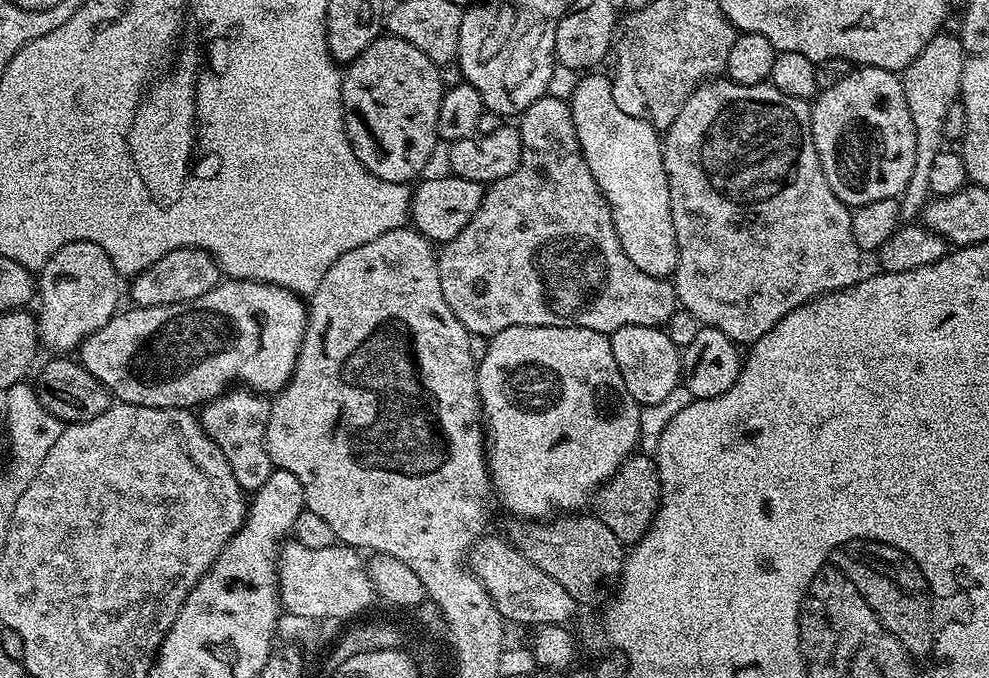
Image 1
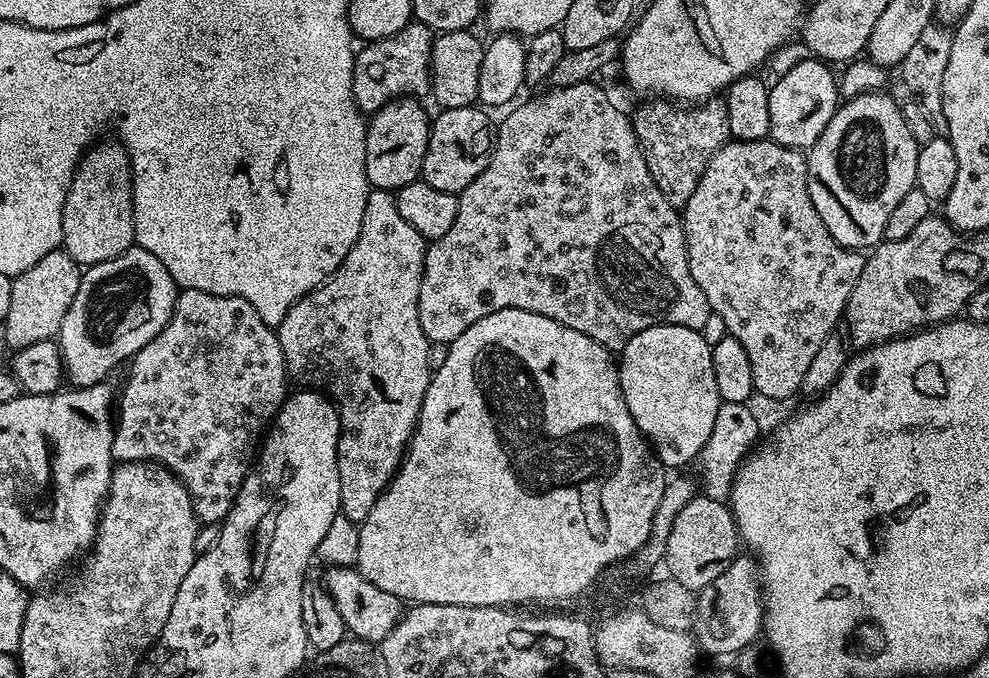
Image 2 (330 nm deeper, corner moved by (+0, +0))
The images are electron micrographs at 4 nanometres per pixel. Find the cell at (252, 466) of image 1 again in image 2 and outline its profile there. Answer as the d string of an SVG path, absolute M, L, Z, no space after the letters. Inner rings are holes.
M186 288L177 295L176 313L170 318L168 325L154 339L146 342L146 346L142 346L142 350L136 352L127 368L128 377L124 380L124 389L118 392L118 423L115 425L112 438L113 461L147 460L159 462L163 467L169 468L186 486L197 518L205 525L219 525L230 514L230 510L238 498L238 490L242 490L242 482L248 477L258 455L262 437L272 421L275 420L277 412L280 411L280 407L290 392L290 387L288 388L290 377L287 368L284 367L282 346L278 342L275 331L270 326L266 326L266 322L262 322L258 310L254 310L254 306L250 306L250 302L246 302L246 298L206 294L202 290Z

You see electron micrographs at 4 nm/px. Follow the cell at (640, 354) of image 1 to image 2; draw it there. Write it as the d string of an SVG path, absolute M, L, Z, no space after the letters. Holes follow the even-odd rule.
M681 324L650 326L634 334L618 356L626 406L638 430L668 470L683 469L683 464L699 457L710 430L714 430L714 418L718 418L722 401L714 382L712 344L704 335L703 331Z

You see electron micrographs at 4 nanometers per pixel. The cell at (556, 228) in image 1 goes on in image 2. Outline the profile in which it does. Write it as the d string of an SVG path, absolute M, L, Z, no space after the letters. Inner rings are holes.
M596 82L565 88L553 87L549 91L526 101L525 104L517 103L501 124L499 121L492 157L486 170L482 170L482 174L478 174L478 178L474 178L470 186L458 193L458 214L454 218L454 226L450 226L450 230L446 230L442 238L427 245L422 286L418 290L418 322L422 322L426 338L434 344L449 345L463 332L470 330L470 326L474 326L478 318L486 318L486 314L494 314L507 308L542 314L542 318L550 318L562 326L570 326L570 330L578 330L578 334L594 338L594 342L609 350L622 350L626 342L634 338L634 334L659 324L681 324L697 330L707 329L710 309L706 294L698 290L698 282L694 282L694 274L690 274L688 247L684 241L684 221L678 209L666 202L666 194L658 190L650 174L650 166L646 166L646 158L640 149L636 132L632 129L629 113L624 113Z

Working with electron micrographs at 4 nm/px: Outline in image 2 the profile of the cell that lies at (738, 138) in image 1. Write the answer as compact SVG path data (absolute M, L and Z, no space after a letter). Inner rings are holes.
M771 138L763 140L734 140L729 139L710 158L698 186L694 186L694 194L686 201L682 209L684 221L684 241L688 247L688 265L690 274L694 274L694 282L698 282L698 290L706 294L711 315L716 316L724 323L723 331L733 336L738 342L742 342L742 350L750 357L750 370L754 373L754 386L759 395L764 395L768 400L788 400L799 393L802 386L802 378L806 378L806 370L810 370L810 362L818 350L822 350L822 342L837 331L836 323L841 323L844 308L848 304L850 294L858 282L858 274L862 274L864 256L859 251L843 248L826 230L826 222L818 210L814 210L814 202L810 202L810 190L808 189L808 158L799 148L783 148L775 144Z

